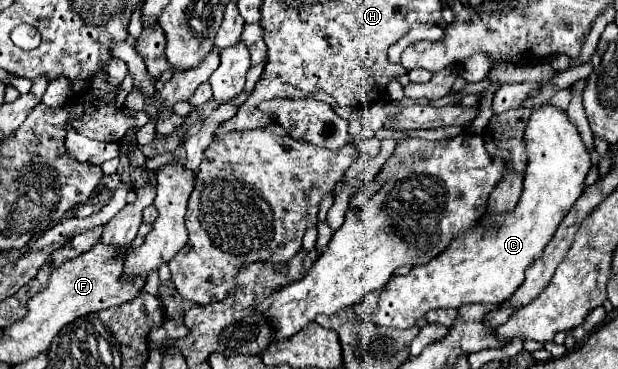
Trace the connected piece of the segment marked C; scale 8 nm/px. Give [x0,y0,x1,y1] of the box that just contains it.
[373,103,591,329]

